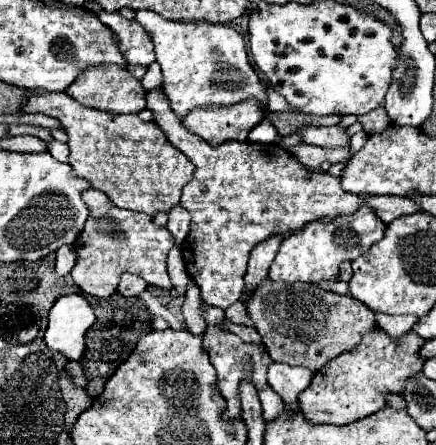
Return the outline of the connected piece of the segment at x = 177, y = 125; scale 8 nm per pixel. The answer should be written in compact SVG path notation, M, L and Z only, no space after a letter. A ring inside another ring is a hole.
M160 89L148 91L146 101L168 141L194 163L194 179L182 189L180 201L192 215L192 229L182 243L182 253L188 275L200 287L206 305L228 309L240 299L250 251L272 235L296 233L322 217L352 215L362 205L370 205L386 225L400 215L420 209L410 197L348 193L342 189L338 177L306 169L280 145L228 141L210 147L202 137L192 135L182 125Z

